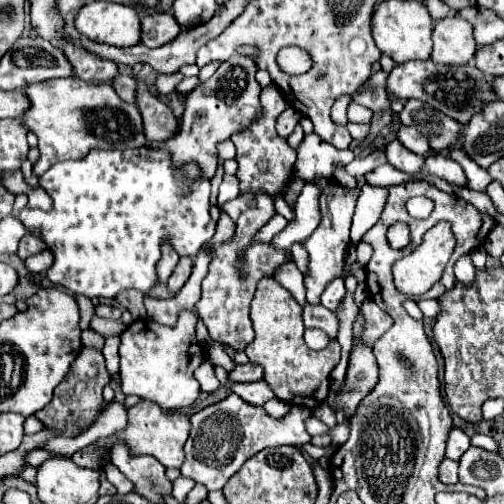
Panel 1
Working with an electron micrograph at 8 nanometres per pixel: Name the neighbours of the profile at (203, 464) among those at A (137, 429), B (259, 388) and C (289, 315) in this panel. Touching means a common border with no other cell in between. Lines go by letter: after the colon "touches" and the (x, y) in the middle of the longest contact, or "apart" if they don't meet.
A: touches (185, 442)
B: touches (246, 401)
C: touches (304, 405)

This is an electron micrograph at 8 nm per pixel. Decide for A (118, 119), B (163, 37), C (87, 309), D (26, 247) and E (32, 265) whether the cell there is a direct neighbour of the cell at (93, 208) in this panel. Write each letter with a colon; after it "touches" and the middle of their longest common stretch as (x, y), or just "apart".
A: touches (88, 152)
B: apart
C: touches (83, 295)
D: touches (43, 242)
E: touches (52, 259)

